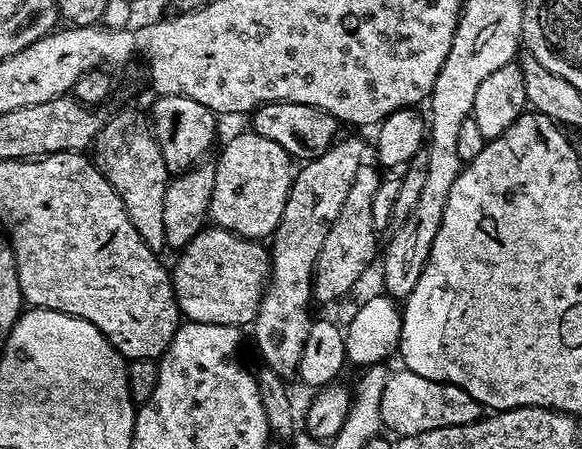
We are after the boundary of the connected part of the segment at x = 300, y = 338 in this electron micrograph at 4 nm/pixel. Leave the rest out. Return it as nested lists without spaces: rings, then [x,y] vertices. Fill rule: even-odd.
[[[356,136],[337,139],[321,156],[307,161],[304,168],[295,173],[292,189],[288,192],[286,210],[282,210],[282,218],[275,232],[270,237],[270,271],[268,282],[264,285],[264,296],[260,299],[256,319],[250,331],[256,335],[256,348],[265,360],[267,371],[276,372],[285,378],[295,377],[300,371],[302,346],[306,346],[306,334],[310,334],[313,313],[308,313],[308,307],[313,307],[312,274],[316,270],[316,259],[322,250],[322,242],[326,242],[326,234],[330,226],[338,218],[342,210],[342,202],[346,202],[346,193],[350,190],[350,182],[360,169],[364,156],[364,144]]]

